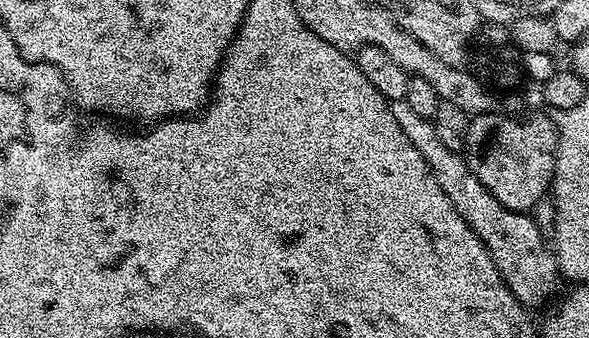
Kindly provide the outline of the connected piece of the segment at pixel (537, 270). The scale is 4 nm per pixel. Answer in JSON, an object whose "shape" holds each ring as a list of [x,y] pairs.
{"shape":[[[407,99],[392,100],[390,106],[393,118],[397,118],[397,126],[401,126],[401,130],[405,130],[405,138],[409,138],[409,142],[413,142],[417,150],[421,150],[421,158],[425,158],[433,178],[437,178],[437,186],[445,190],[445,198],[453,202],[457,214],[464,216],[472,226],[478,225],[478,220],[487,223],[487,228],[491,232],[482,233],[483,245],[495,260],[500,276],[510,286],[515,297],[521,302],[527,302],[537,299],[542,292],[547,296],[553,295],[555,283],[561,280],[559,264],[555,261],[554,251],[547,250],[543,256],[545,235],[535,224],[534,219],[530,215],[511,212],[505,206],[501,206],[501,202],[497,202],[497,198],[493,198],[493,194],[489,194],[489,190],[481,186],[477,174],[473,174],[466,159],[460,153],[449,150],[445,142],[441,142],[434,123],[420,118],[410,108]]]}

